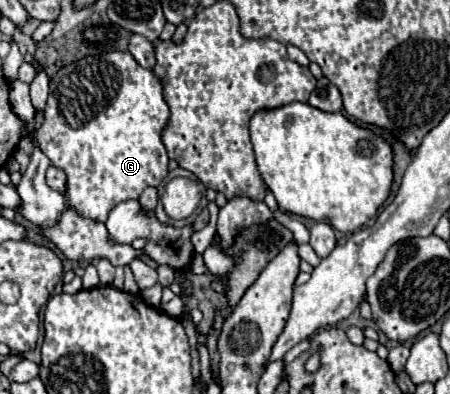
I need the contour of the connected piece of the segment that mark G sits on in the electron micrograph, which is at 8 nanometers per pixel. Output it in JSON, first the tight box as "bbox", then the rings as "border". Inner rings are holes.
{"bbox":[36,52,170,222],"border":[[[108,52],[108,54],[102,54],[102,56],[86,56],[82,60],[76,60],[74,64],[62,66],[50,80],[50,96],[48,96],[48,102],[46,102],[46,108],[44,108],[44,122],[38,128],[36,138],[38,138],[38,144],[40,144],[42,152],[52,162],[52,166],[60,168],[66,174],[66,194],[64,194],[66,196],[66,206],[76,210],[82,218],[90,218],[90,220],[96,220],[96,222],[106,222],[106,216],[110,214],[110,210],[118,202],[138,198],[144,188],[158,186],[168,174],[168,152],[166,152],[166,146],[162,144],[162,130],[166,128],[168,120],[170,120],[170,108],[164,100],[162,80],[154,74],[154,70],[142,68],[132,58],[130,52]]]}

